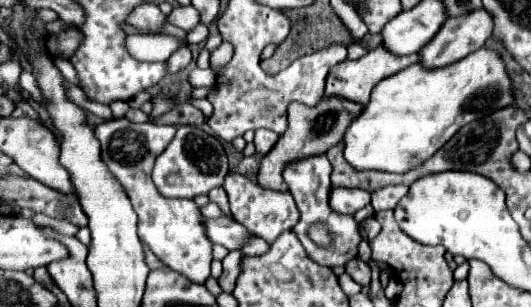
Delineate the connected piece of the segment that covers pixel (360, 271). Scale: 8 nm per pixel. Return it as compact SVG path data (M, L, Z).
M362 259L352 261L352 265L346 265L346 273L352 275L358 283L368 283L370 281L370 269Z

